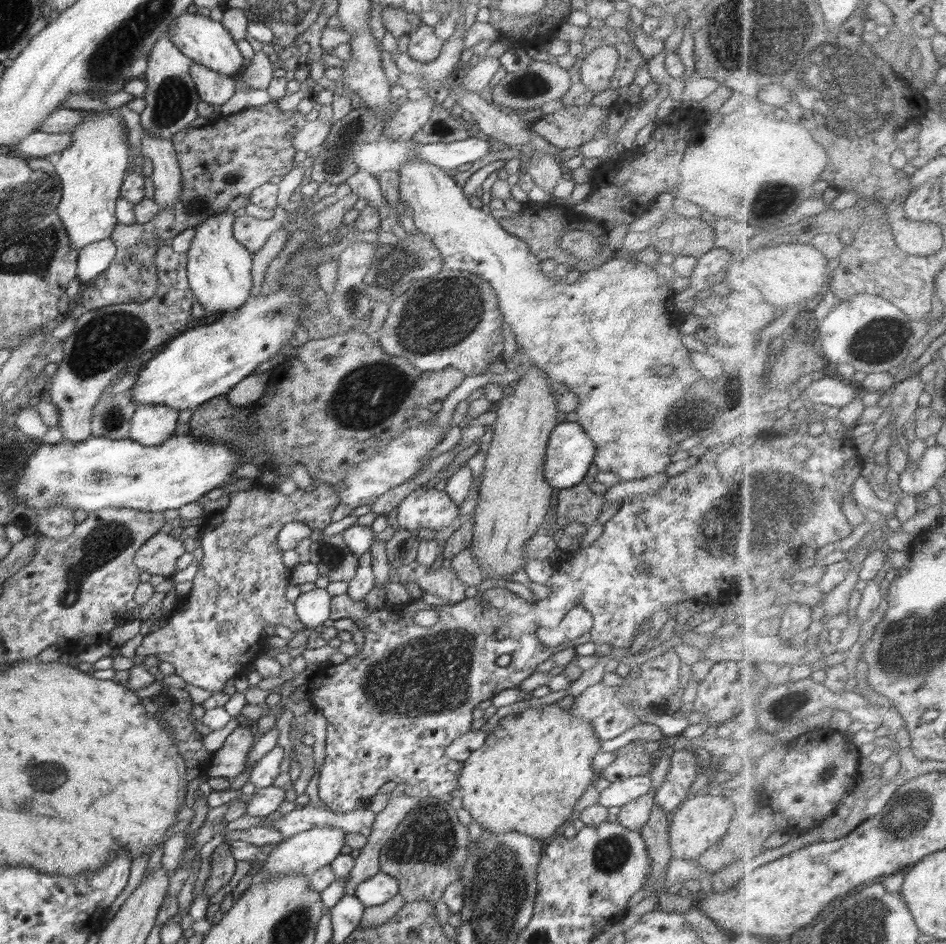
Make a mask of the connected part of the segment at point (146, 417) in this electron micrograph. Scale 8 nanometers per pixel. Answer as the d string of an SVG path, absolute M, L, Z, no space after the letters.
M140 404L131 418L129 439L142 446L164 444L178 426L179 412L159 404Z

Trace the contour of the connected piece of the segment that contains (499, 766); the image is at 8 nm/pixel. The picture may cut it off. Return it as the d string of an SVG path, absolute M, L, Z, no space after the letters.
M557 703L528 707L507 715L487 733L484 745L472 752L463 763L461 775L456 780L462 795L462 806L488 832L504 836L514 830L547 842L569 823L574 805L599 777L594 773L593 759L601 752L600 745L587 720L573 718Z

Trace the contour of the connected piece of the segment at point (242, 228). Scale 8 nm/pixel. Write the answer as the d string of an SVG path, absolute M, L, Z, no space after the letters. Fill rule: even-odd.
M278 206L274 210L274 217L270 219L258 219L254 216L240 216L235 218L232 225L232 234L234 238L255 254L270 238L270 234L276 229L283 228L291 218L296 217L294 212L286 212L282 207Z

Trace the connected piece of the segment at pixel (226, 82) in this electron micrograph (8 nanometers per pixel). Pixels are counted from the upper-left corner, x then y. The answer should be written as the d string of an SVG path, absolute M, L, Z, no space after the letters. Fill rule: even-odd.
M193 62L190 72L199 100L214 106L216 110L221 110L221 106L237 91L233 78L218 74L201 64Z

